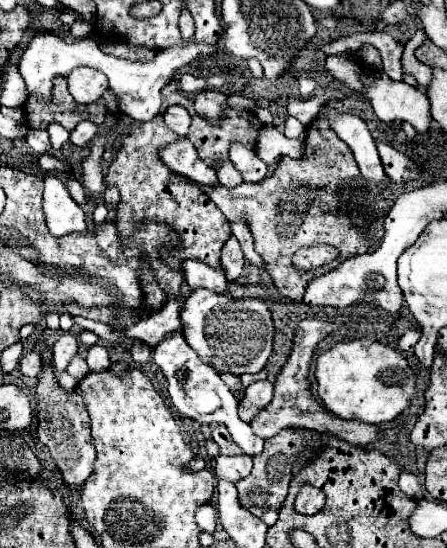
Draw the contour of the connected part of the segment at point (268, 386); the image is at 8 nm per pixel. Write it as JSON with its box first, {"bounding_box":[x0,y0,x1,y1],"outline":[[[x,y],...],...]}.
{"bounding_box":[238,380,274,420],"outline":[[[262,380],[262,382],[254,382],[252,386],[248,386],[248,394],[244,404],[238,408],[238,414],[242,420],[252,420],[252,416],[256,414],[256,410],[264,408],[274,394],[274,384],[270,380]]]}

